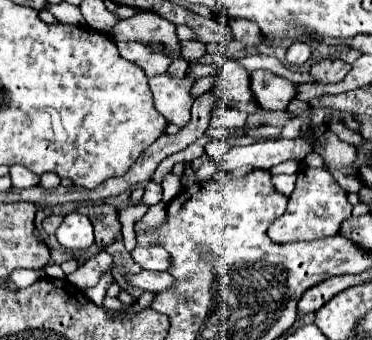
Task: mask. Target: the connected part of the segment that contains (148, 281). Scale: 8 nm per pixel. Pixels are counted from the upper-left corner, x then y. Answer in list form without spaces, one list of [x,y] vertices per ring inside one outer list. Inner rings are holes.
[[[143,270],[141,274],[127,276],[127,280],[129,280],[131,286],[149,290],[153,294],[159,294],[159,292],[175,286],[175,278],[169,272],[147,272],[147,270]]]

